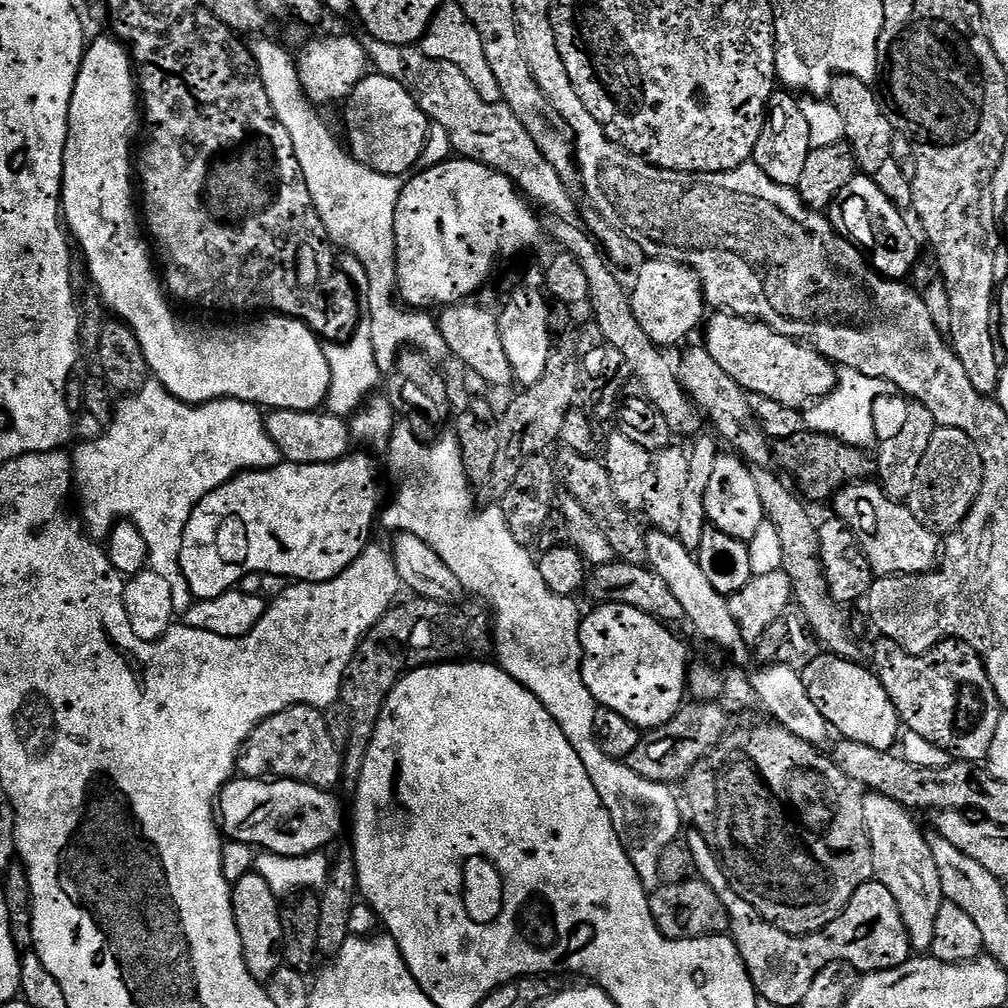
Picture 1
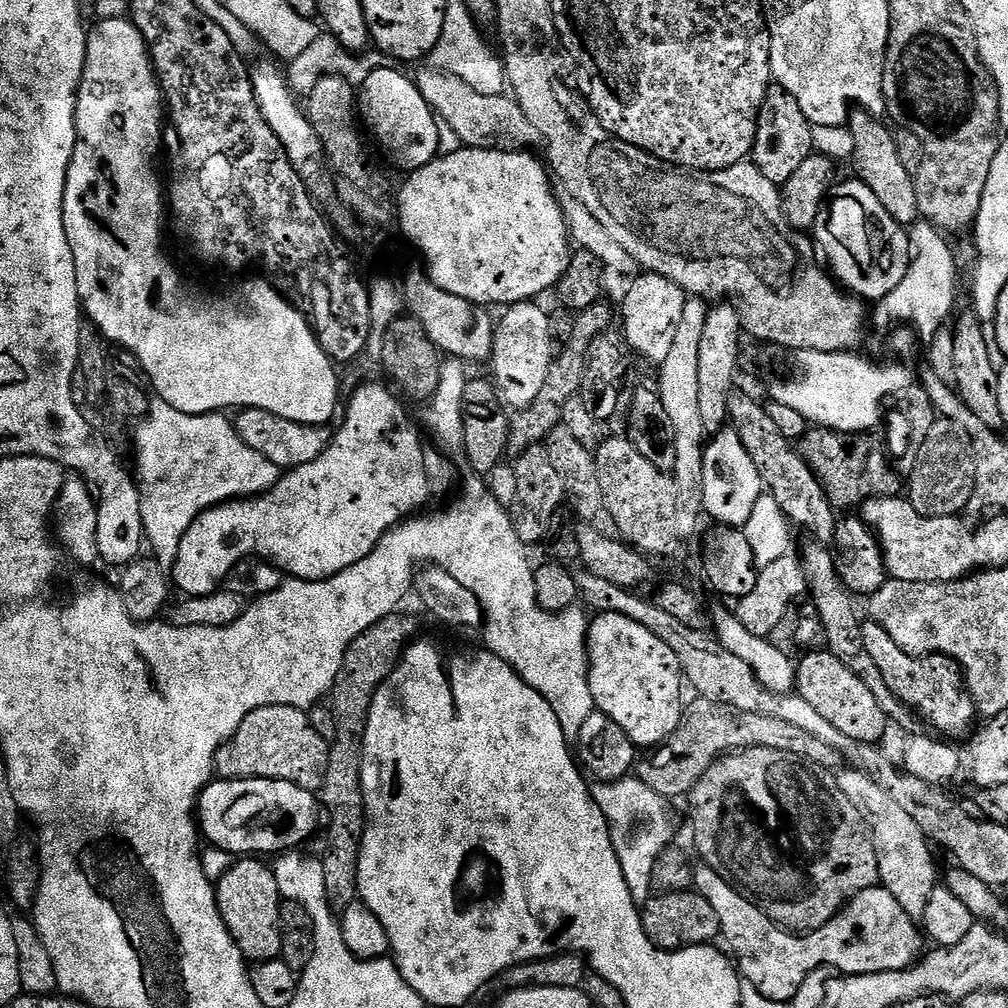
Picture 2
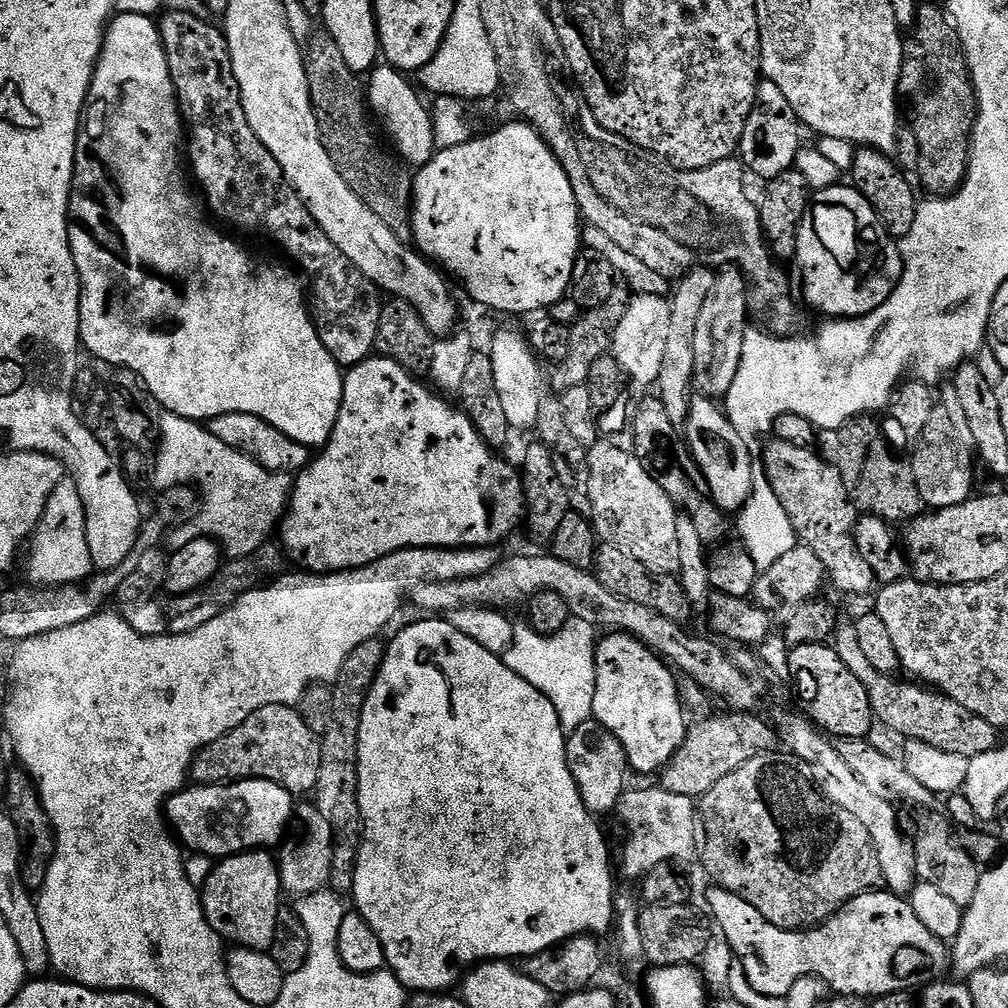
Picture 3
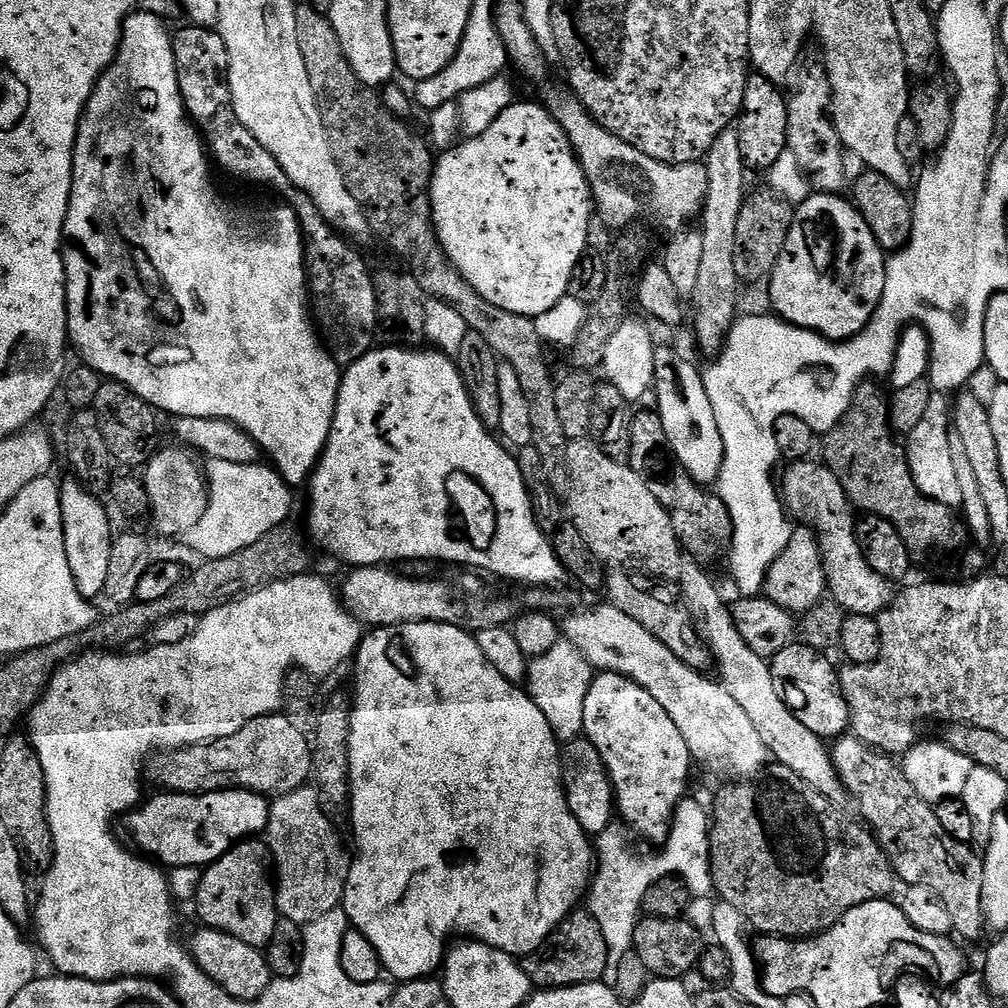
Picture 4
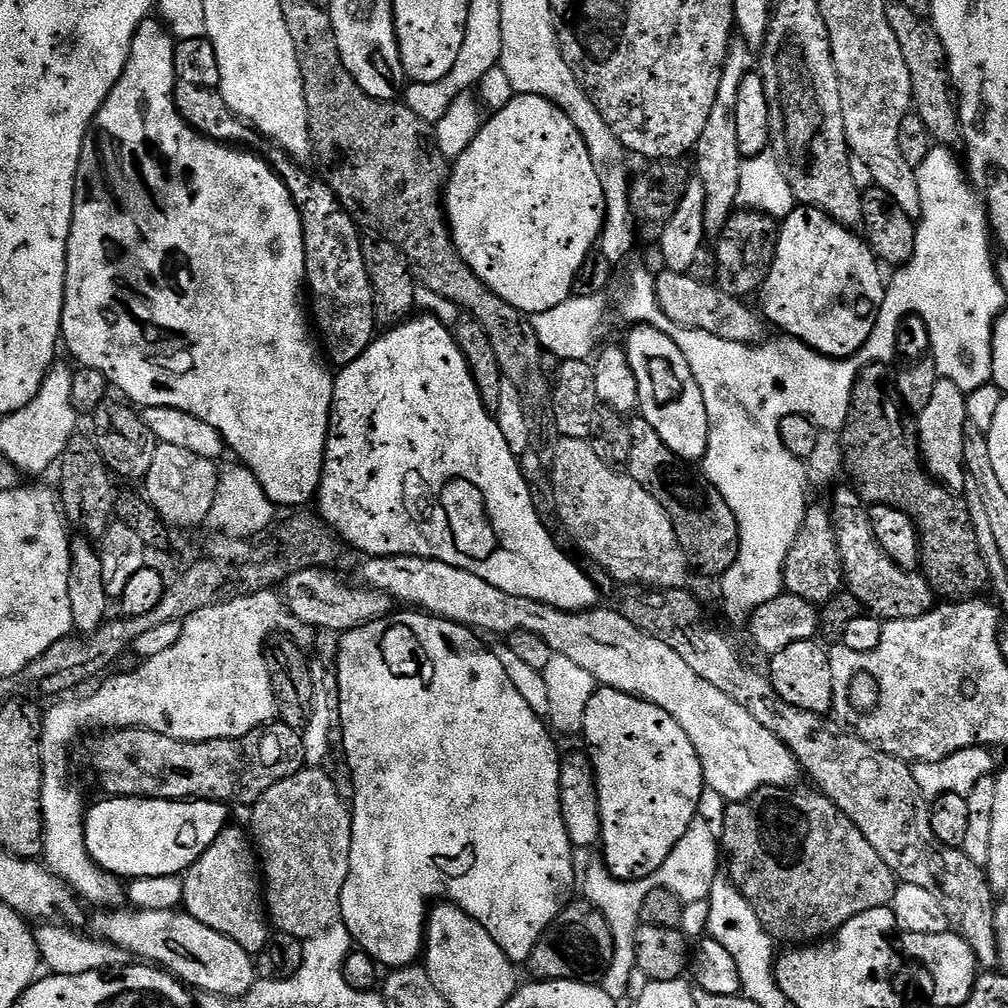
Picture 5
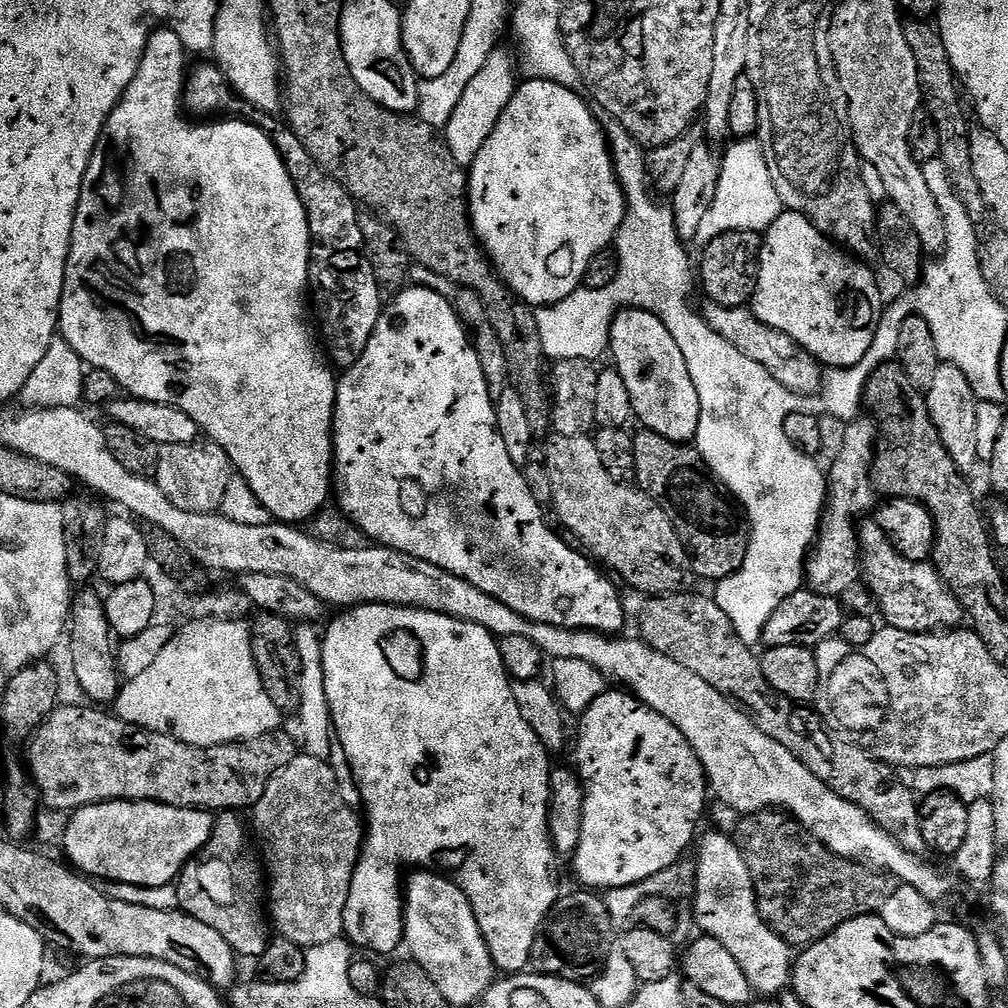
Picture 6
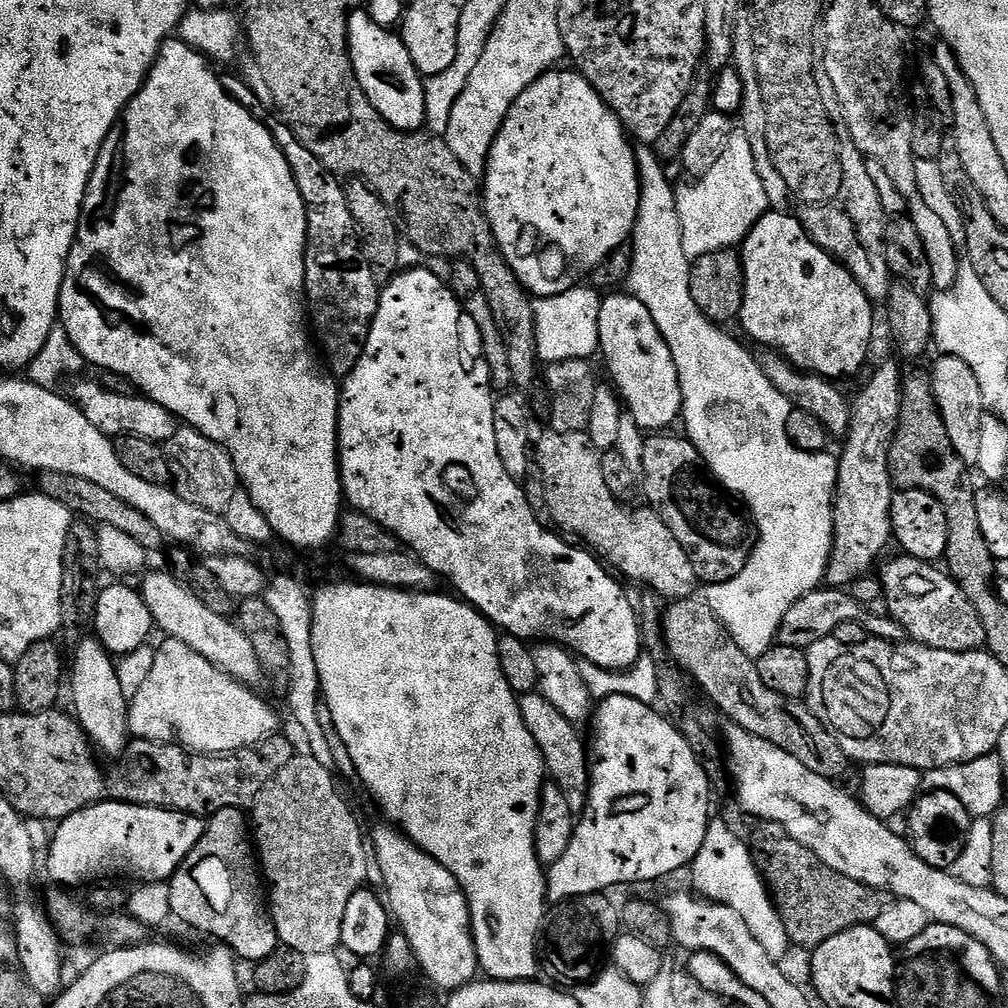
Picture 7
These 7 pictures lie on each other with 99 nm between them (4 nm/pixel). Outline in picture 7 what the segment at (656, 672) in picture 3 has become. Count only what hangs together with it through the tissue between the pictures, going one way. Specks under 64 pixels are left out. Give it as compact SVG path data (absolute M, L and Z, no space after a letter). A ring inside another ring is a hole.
M607 696L605 700L601 700L595 705L594 715L590 720L591 724L591 780L588 786L588 804L584 807L574 834L570 838L570 846L566 846L566 854L562 854L562 858L558 858L558 862L554 862L547 869L548 900L552 902L572 900L576 896L585 896L595 892L603 893L608 890L604 888L616 888L619 884L648 884L651 880L660 880L663 876L678 871L679 868L687 869L702 847L702 840L706 837L707 826L710 821L710 813L708 814L708 796L710 797L708 775L704 773L704 768L700 764L700 759L694 754L694 750L690 750L684 735L668 721L667 716L657 711L653 705L643 704L634 698Z

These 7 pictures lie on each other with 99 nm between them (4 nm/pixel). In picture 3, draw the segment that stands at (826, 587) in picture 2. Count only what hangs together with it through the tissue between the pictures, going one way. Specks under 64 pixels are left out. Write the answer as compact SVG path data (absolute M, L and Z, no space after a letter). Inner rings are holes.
M844 620L839 621L836 625L835 634L832 639L832 647L838 654L842 662L845 663L846 668L854 678L858 678L862 682L862 686L866 687L867 697L870 700L870 706L873 717L880 723L886 726L890 731L900 735L901 739L914 740L924 742L927 745L937 747L938 750L948 751L949 754L959 754L962 757L972 759L978 754L984 754L987 750L992 750L1000 743L1000 730L993 726L992 723L987 722L986 719L981 718L970 710L966 710L960 703L954 702L943 693L938 693L934 690L928 689L923 685L908 682L912 684L898 684L895 677L889 676L882 671L876 671L871 665L867 657L860 649L858 641L858 632L853 621Z

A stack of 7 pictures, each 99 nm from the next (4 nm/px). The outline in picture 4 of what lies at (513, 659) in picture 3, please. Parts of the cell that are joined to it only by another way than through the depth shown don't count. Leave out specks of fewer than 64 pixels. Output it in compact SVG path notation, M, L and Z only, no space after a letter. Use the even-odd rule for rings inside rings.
M562 642L550 650L550 654L542 654L528 665L526 691L532 701L546 714L546 722L550 722L552 733L556 737L576 738L584 730L584 707L586 694L594 679L594 669L587 658L577 650L575 644Z

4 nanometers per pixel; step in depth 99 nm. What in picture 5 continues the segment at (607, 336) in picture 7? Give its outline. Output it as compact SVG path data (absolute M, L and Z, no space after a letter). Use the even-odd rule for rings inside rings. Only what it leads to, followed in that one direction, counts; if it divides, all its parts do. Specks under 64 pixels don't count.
M645 326L631 330L626 351L638 382L639 415L658 430L658 438L662 438L662 442L666 442L681 461L703 461L708 449L706 402L702 402L702 390L698 390L698 382L694 374L690 374L690 366L686 358L682 358L682 350L678 350L678 346L674 346L674 342L661 330Z

